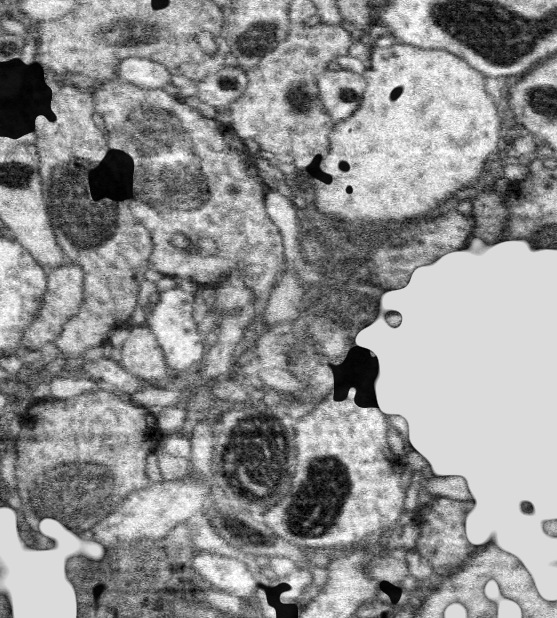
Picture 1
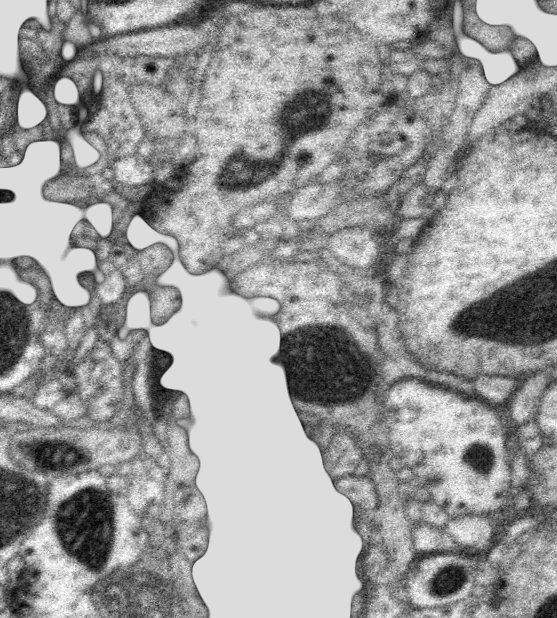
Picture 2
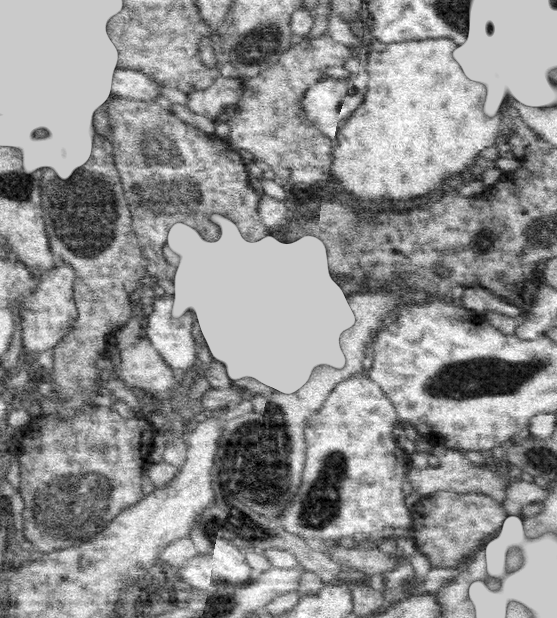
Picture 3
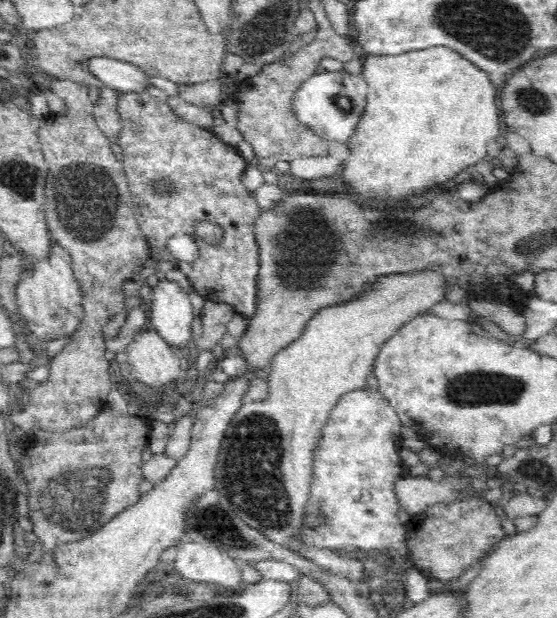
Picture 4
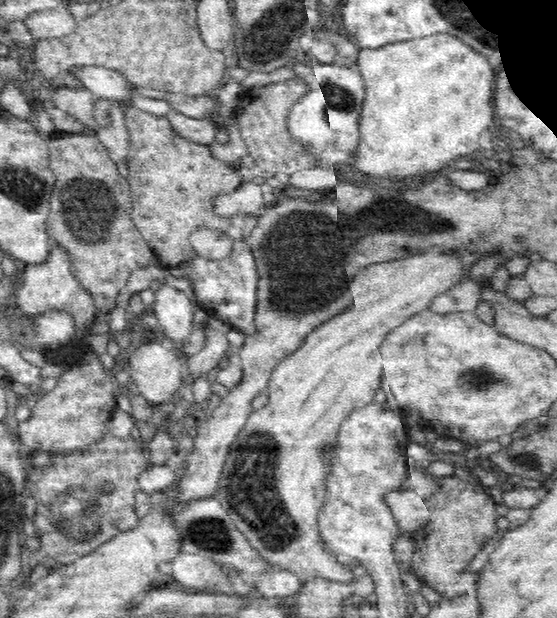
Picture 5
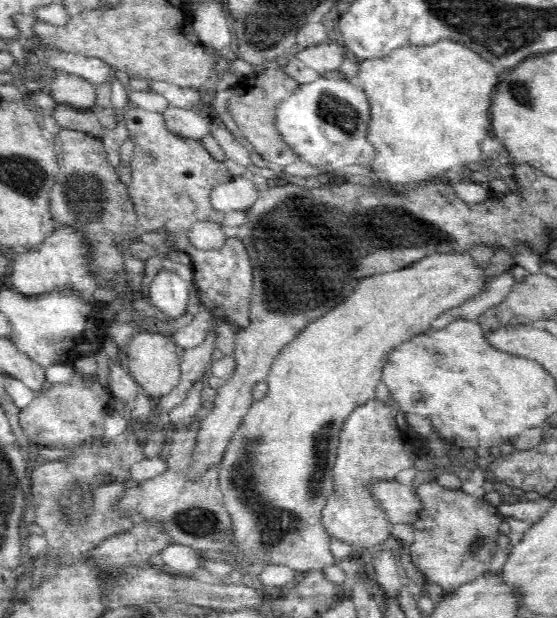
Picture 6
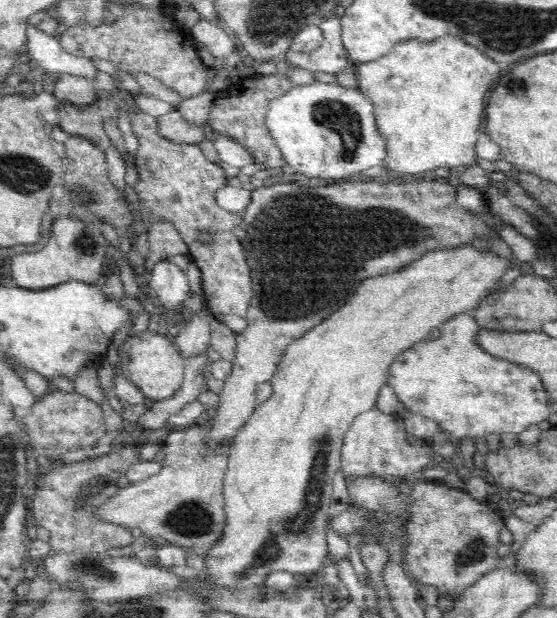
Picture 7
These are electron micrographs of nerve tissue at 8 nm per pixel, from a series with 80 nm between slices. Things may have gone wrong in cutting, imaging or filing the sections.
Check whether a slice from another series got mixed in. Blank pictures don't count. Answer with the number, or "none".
2

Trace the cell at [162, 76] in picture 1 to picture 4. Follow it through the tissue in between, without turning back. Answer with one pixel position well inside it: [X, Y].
[123, 76]

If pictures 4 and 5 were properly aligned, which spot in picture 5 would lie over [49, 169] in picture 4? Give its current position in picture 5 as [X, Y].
[52, 180]

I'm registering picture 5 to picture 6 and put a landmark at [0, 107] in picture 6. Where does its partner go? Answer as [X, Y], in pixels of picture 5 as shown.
[3, 118]

